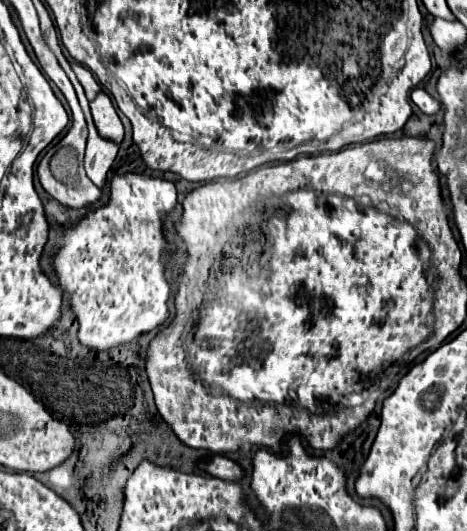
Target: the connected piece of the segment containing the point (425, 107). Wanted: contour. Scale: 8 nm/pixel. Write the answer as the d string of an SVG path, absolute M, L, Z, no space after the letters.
M414 89L410 97L412 97L414 105L420 107L422 113L432 115L432 113L438 113L438 111L442 109L442 103L440 103L438 99L434 99L434 97L432 97L428 91L424 91L424 89Z

